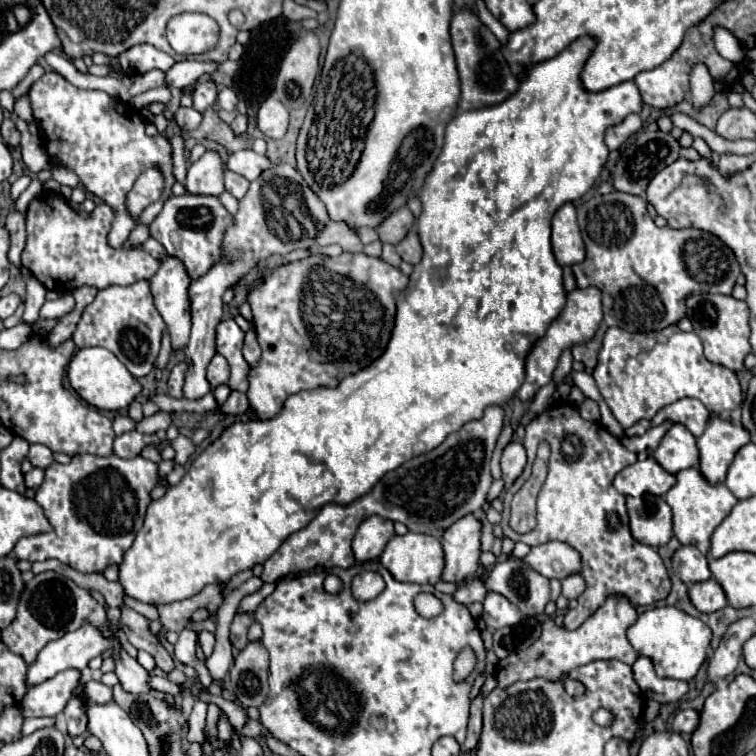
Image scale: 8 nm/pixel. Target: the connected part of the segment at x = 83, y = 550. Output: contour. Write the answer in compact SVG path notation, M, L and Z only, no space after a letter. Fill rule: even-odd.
M75 455L67 465L53 461L51 467L45 469L45 481L35 491L35 497L33 497L43 507L43 513L47 515L53 529L51 533L37 533L37 535L19 539L19 543L13 549L13 555L17 559L27 559L31 563L57 559L63 565L69 565L81 573L103 573L105 567L119 565L123 559L123 553L131 547L135 535L143 525L147 505L151 503L151 491L157 485L165 485L165 481L159 477L157 463L143 459L141 455L133 459L121 459L117 455L111 455L111 457Z

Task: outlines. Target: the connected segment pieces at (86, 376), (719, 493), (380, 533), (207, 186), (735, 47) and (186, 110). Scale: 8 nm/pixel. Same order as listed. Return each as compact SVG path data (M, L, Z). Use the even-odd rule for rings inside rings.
M85 347L85 349L77 349L73 353L73 359L67 365L67 379L69 379L69 385L77 391L77 395L83 401L87 401L89 405L93 405L97 409L105 409L105 411L125 409L141 393L141 385L137 383L137 379L105 347Z
M685 469L685 473L677 473L677 483L665 495L667 505L673 511L673 533L683 545L695 545L703 555L709 553L711 535L719 527L719 523L731 513L737 503L735 495L725 485L709 485L699 469Z
M367 517L359 529L357 535L353 539L353 555L355 561L365 563L365 561L373 561L379 559L387 541L395 535L393 529L393 521L383 519L383 517Z
M207 151L199 161L187 169L185 189L189 195L215 195L219 197L223 187L223 161L217 151Z
M721 27L715 29L715 47L719 55L723 55L725 59L733 63L741 63L745 57L745 47L741 45L741 41L735 39L727 29L721 29Z
M179 107L175 111L175 117L173 121L183 129L183 131L193 131L201 125L201 113L197 113L193 107Z

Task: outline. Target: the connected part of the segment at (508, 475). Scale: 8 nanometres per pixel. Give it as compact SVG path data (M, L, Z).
M511 441L503 449L503 455L501 455L501 471L503 471L505 487L513 485L513 481L523 473L525 461L527 461L527 455L525 455L525 447L521 443Z

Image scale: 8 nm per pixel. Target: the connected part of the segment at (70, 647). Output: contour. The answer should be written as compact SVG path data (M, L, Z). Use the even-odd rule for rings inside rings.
M85 623L85 625L79 627L77 631L65 633L63 637L59 637L57 641L47 643L47 645L39 651L35 663L31 663L31 665L27 667L27 685L29 685L29 687L39 685L39 683L43 683L43 681L55 677L59 671L65 671L65 669L79 669L79 671L81 671L81 669L87 667L87 663L89 663L93 657L97 657L97 655L101 655L103 651L113 649L113 647L117 647L117 645L119 645L119 641L117 641L115 635L113 635L113 639L105 639L99 629L95 629L93 625Z

